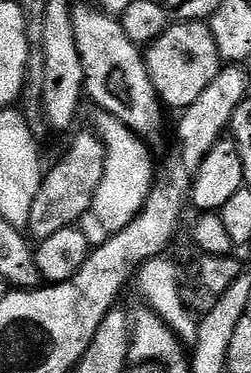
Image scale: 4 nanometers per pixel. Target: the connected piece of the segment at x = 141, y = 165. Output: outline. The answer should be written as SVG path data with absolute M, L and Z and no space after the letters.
M95 109L93 113L92 129L100 136L106 149L104 180L100 180L100 188L96 188L93 212L104 224L108 234L112 235L128 228L128 224L132 224L136 215L142 212L156 181L156 170L154 174L154 162L150 159L150 150L142 143L145 141L139 135L134 134L124 123L116 120L116 116L108 112Z

